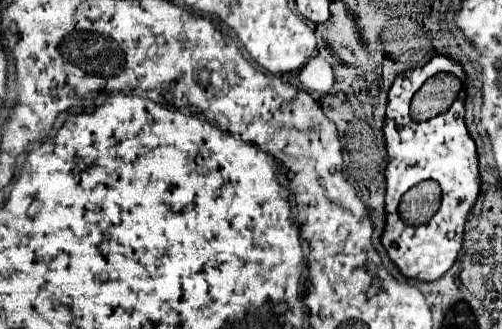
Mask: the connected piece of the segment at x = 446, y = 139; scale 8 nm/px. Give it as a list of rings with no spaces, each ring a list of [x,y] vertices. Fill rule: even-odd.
[[[435,56],[425,66],[401,72],[387,98],[387,112],[383,122],[383,142],[387,148],[387,168],[385,168],[385,230],[381,236],[381,244],[387,250],[387,256],[395,262],[399,272],[407,278],[415,278],[421,282],[433,282],[441,278],[455,262],[463,230],[467,222],[467,214],[471,212],[477,194],[479,194],[479,170],[477,170],[477,150],[465,128],[465,108],[463,104],[453,104],[447,112],[431,118],[427,122],[413,122],[409,118],[409,102],[413,94],[437,72],[447,70],[459,78],[465,78],[461,64],[447,56]],[[419,180],[435,180],[441,186],[441,206],[437,214],[421,226],[407,226],[401,222],[397,214],[399,198],[415,186]]]

